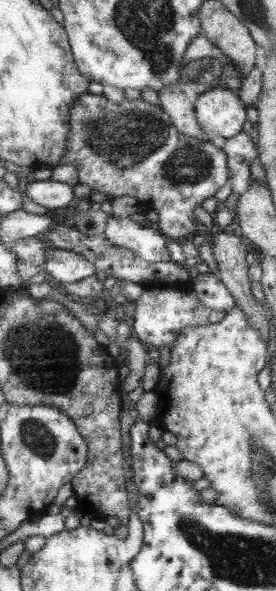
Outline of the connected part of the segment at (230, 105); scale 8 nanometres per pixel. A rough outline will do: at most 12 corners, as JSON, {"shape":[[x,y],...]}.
{"shape":[[214,87],[194,111],[209,140],[234,138],[247,121],[242,99]]}

